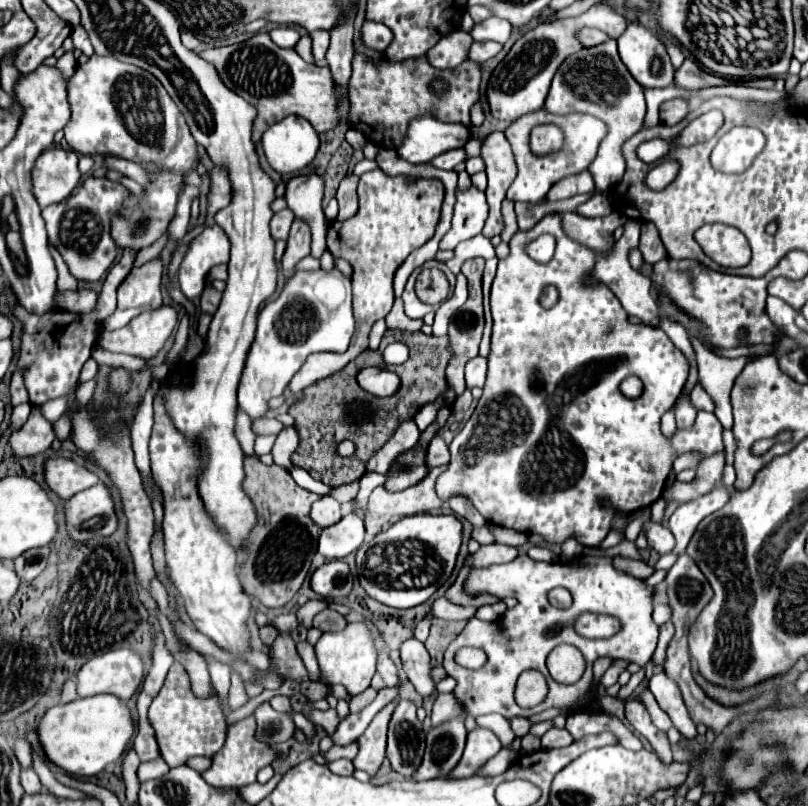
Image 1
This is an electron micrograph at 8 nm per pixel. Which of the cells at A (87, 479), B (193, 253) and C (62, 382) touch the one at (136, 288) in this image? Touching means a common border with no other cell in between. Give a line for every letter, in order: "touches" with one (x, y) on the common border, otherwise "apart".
A: apart
B: apart
C: touches (116, 298)

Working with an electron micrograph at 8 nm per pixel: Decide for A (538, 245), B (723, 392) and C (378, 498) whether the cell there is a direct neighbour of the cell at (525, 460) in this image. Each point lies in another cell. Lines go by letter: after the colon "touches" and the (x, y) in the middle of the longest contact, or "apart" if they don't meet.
A: touches (536, 239)
B: touches (719, 420)
C: touches (435, 485)

